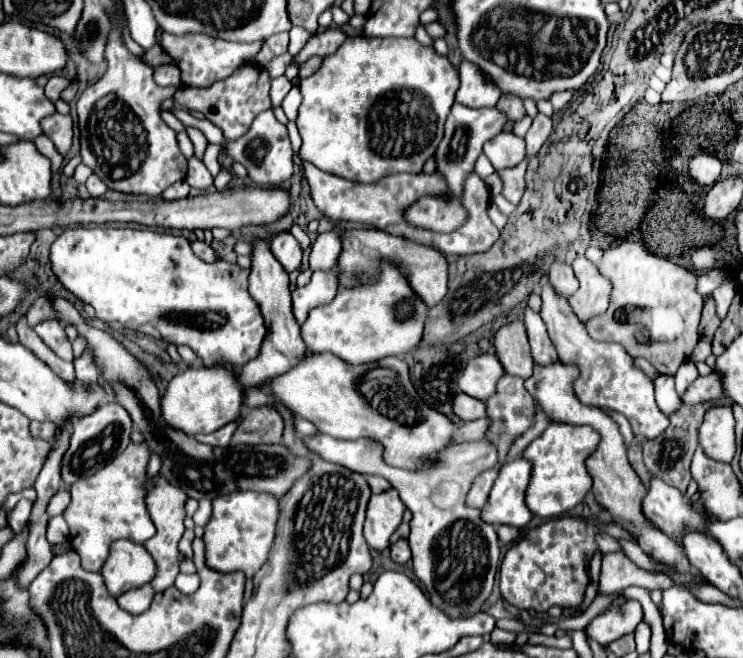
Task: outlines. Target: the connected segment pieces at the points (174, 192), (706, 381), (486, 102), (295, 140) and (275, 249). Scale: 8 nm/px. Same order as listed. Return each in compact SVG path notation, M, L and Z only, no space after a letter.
M185 180L171 184L171 186L163 192L163 198L165 198L165 200L179 200L179 198L183 198L183 196L189 196L189 186L187 186Z
M711 372L709 376L699 376L681 398L683 404L695 404L703 400L719 400L723 396L723 380L719 372Z
M461 62L459 82L461 84L459 84L459 90L455 94L457 104L471 106L471 108L491 108L501 98L499 90L471 62Z
M289 121L286 127L288 130L288 135L291 141L293 152L294 154L298 154L302 144L302 140L298 128L296 126L296 123L294 121Z
M281 232L271 240L271 252L281 262L285 272L293 272L301 266L301 246L291 232Z

